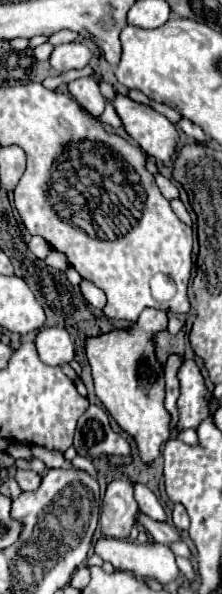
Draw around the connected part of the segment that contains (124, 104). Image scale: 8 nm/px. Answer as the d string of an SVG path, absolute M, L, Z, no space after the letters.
M116 94L112 100L114 110L118 112L126 134L138 142L138 146L156 160L170 160L178 144L176 126L154 108L138 104L128 96Z

